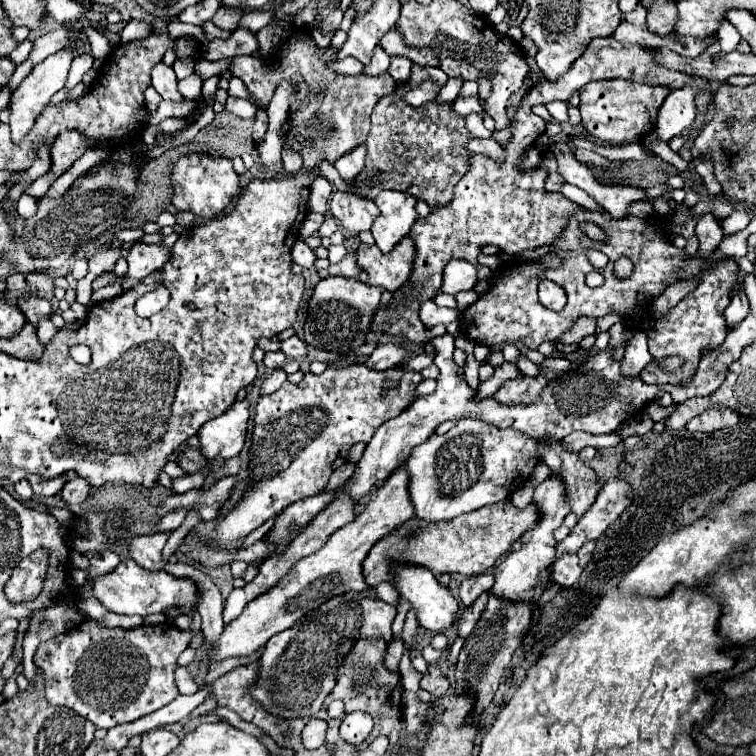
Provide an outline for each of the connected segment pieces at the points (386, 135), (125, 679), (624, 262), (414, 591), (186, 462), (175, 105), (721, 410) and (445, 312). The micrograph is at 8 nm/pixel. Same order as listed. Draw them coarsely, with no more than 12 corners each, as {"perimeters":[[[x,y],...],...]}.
{"perimeters":[[[387,95],[354,193],[446,205],[472,133],[448,103]],[[98,621],[42,643],[46,699],[110,729],[178,695],[192,631]],[[623,256],[614,264],[617,277],[626,279],[631,275],[632,261]],[[400,565],[394,581],[424,629],[446,631],[458,601],[428,569]],[[186,447],[178,465],[186,473],[200,471],[206,463],[198,449]],[[160,101],[148,123],[158,125],[168,117],[190,115],[194,101]],[[712,407],[688,421],[690,431],[712,433],[736,425],[740,415]],[[424,301],[420,321],[432,329],[458,321],[460,309]]]}

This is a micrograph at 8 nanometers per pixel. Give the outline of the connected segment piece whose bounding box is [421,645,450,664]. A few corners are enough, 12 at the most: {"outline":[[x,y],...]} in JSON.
{"outline":[[431,645],[422,649],[428,664],[436,664],[447,647],[436,650]]}

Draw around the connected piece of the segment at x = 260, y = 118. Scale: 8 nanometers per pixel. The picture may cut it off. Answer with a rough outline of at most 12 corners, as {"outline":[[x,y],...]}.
{"outline":[[264,109],[258,111],[252,139],[258,141],[268,131],[268,115]]}

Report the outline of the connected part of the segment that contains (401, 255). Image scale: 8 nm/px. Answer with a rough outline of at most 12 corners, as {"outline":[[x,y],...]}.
{"outline":[[360,243],[358,265],[368,283],[396,291],[412,271],[414,245],[392,253]]}

